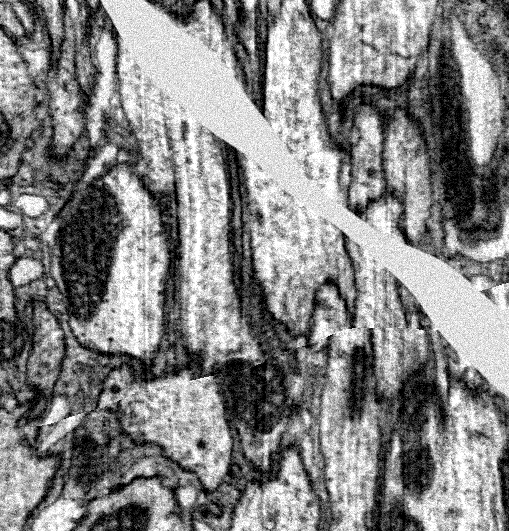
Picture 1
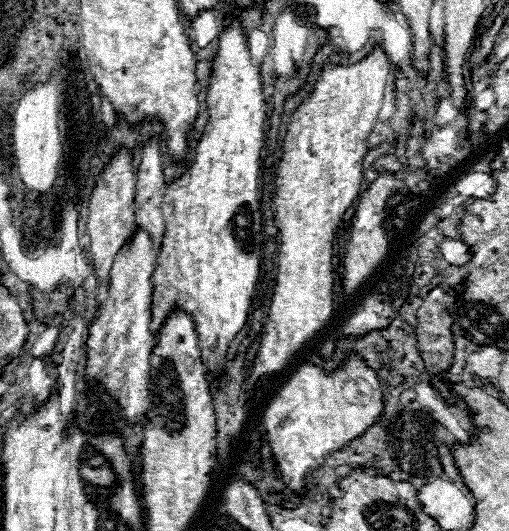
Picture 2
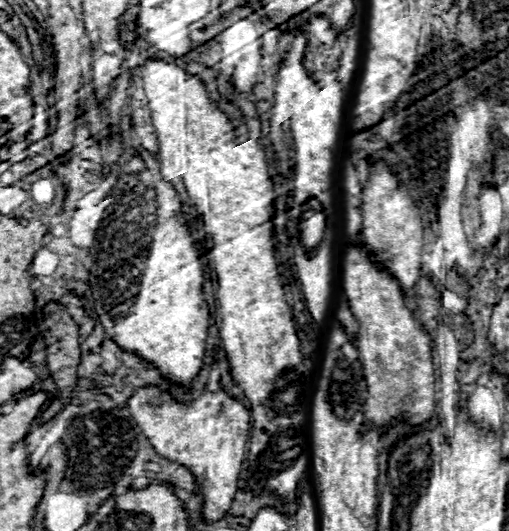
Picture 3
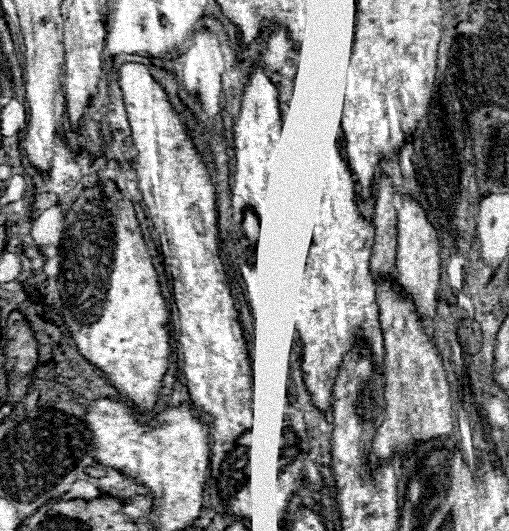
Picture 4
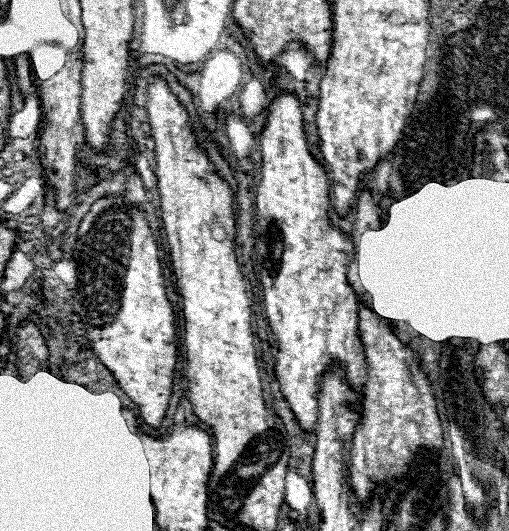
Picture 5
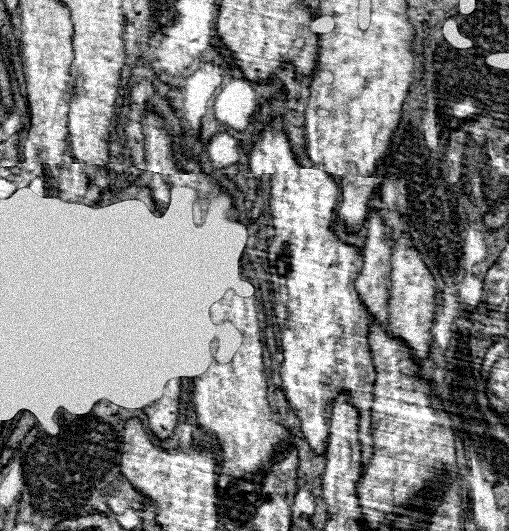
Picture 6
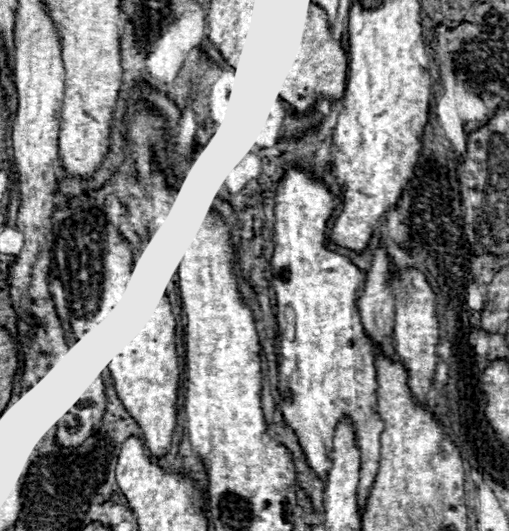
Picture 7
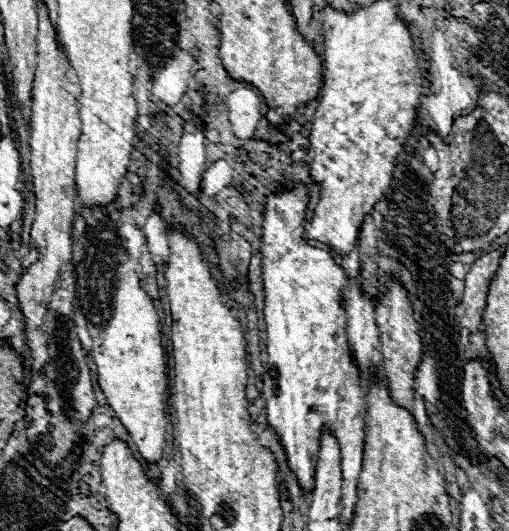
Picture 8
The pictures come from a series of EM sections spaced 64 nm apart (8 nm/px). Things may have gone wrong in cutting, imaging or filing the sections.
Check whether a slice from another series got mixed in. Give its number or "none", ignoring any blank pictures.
none

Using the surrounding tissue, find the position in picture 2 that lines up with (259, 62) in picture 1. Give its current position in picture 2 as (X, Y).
(271, 90)

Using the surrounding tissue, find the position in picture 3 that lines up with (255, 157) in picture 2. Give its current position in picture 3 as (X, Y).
(299, 146)

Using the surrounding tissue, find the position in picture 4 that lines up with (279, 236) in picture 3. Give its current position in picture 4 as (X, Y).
(225, 238)

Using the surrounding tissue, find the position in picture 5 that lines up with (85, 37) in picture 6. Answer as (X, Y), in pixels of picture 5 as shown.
(96, 37)

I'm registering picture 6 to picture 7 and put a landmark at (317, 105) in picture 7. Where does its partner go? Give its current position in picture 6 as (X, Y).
(284, 92)

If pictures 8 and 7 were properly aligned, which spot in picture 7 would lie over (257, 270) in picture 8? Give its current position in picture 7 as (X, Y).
(270, 278)

